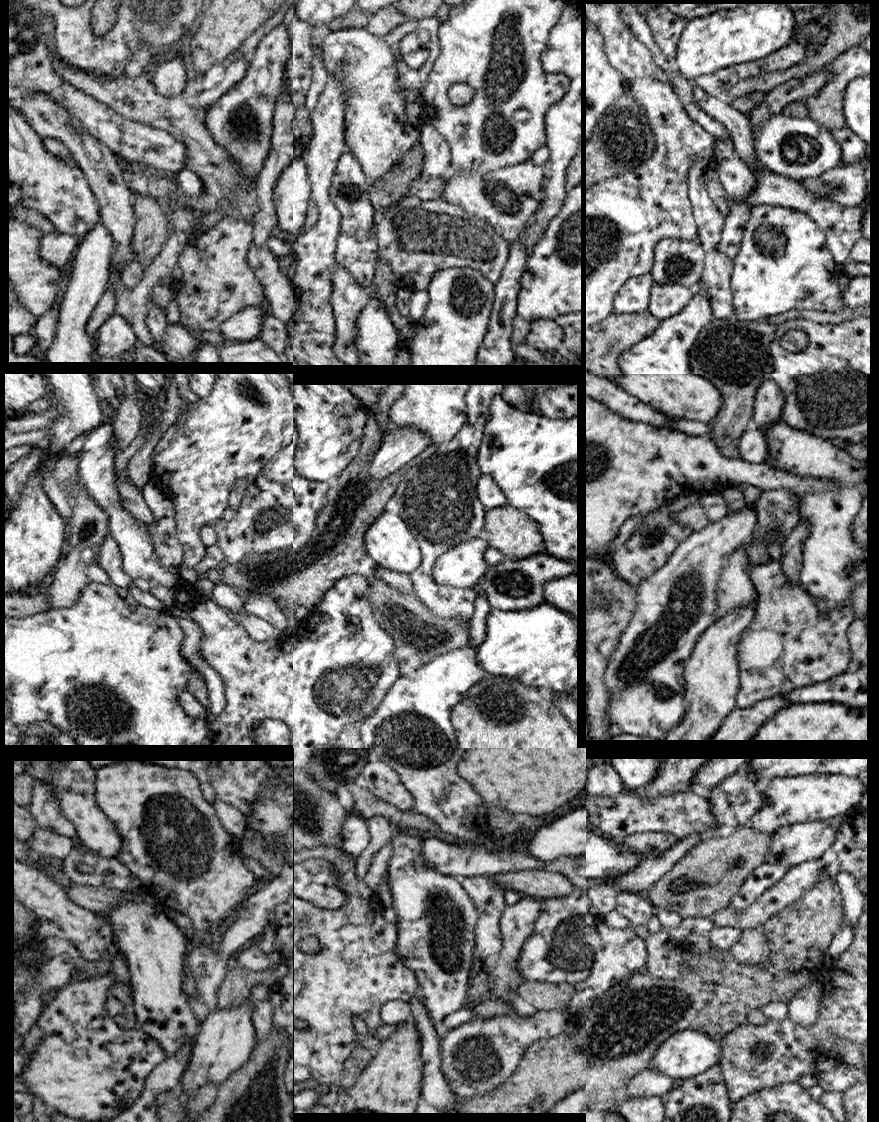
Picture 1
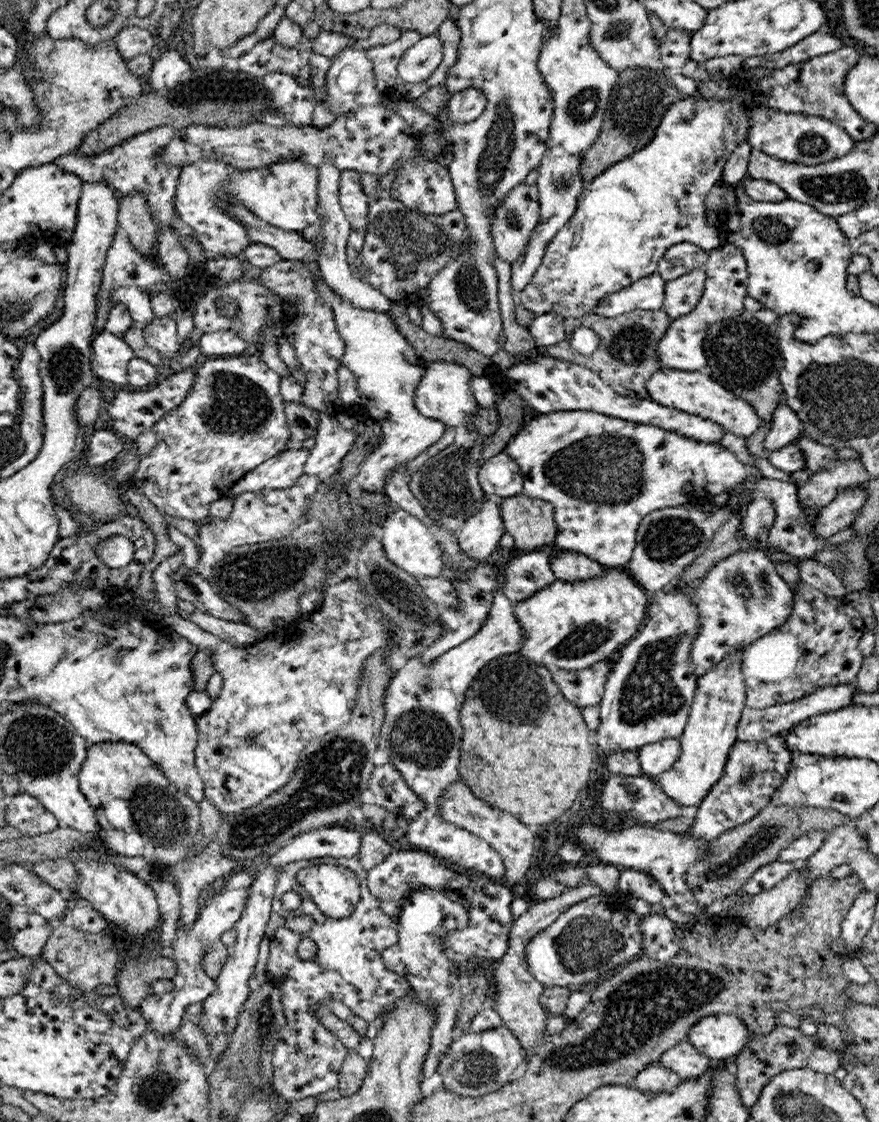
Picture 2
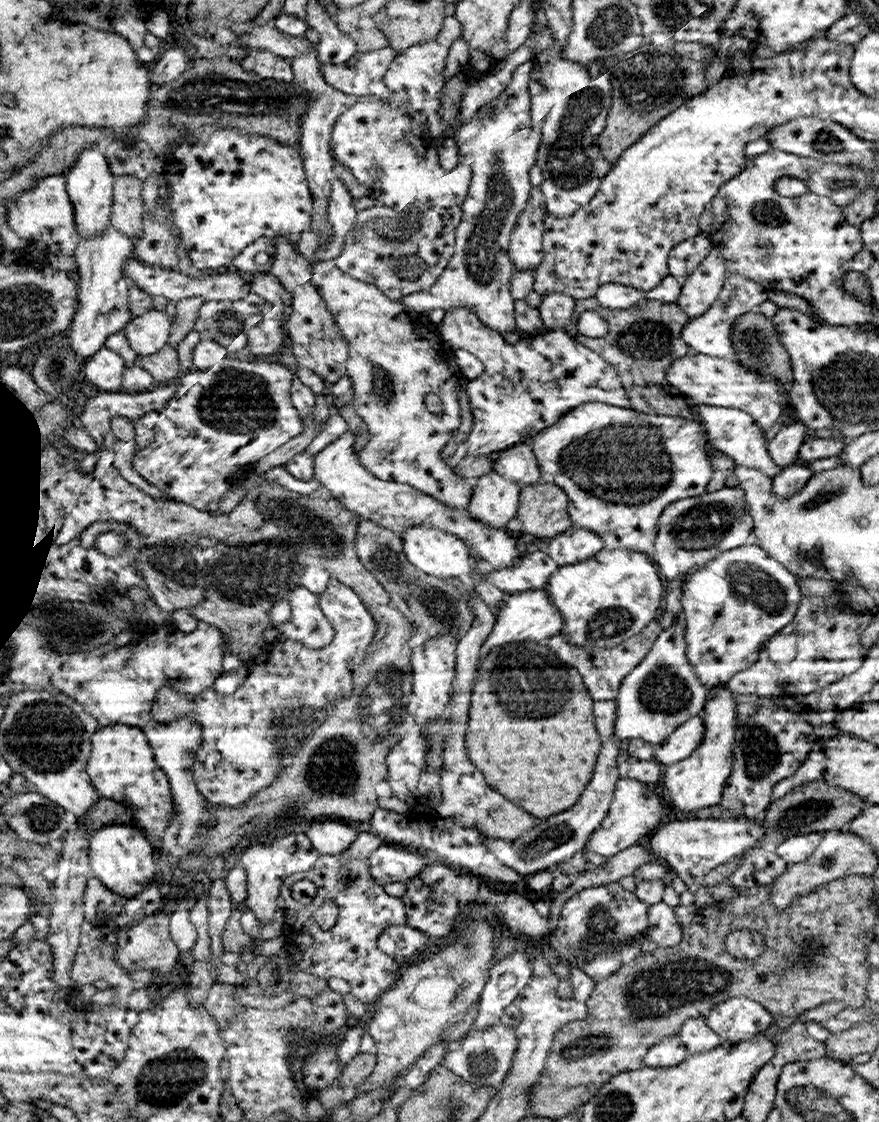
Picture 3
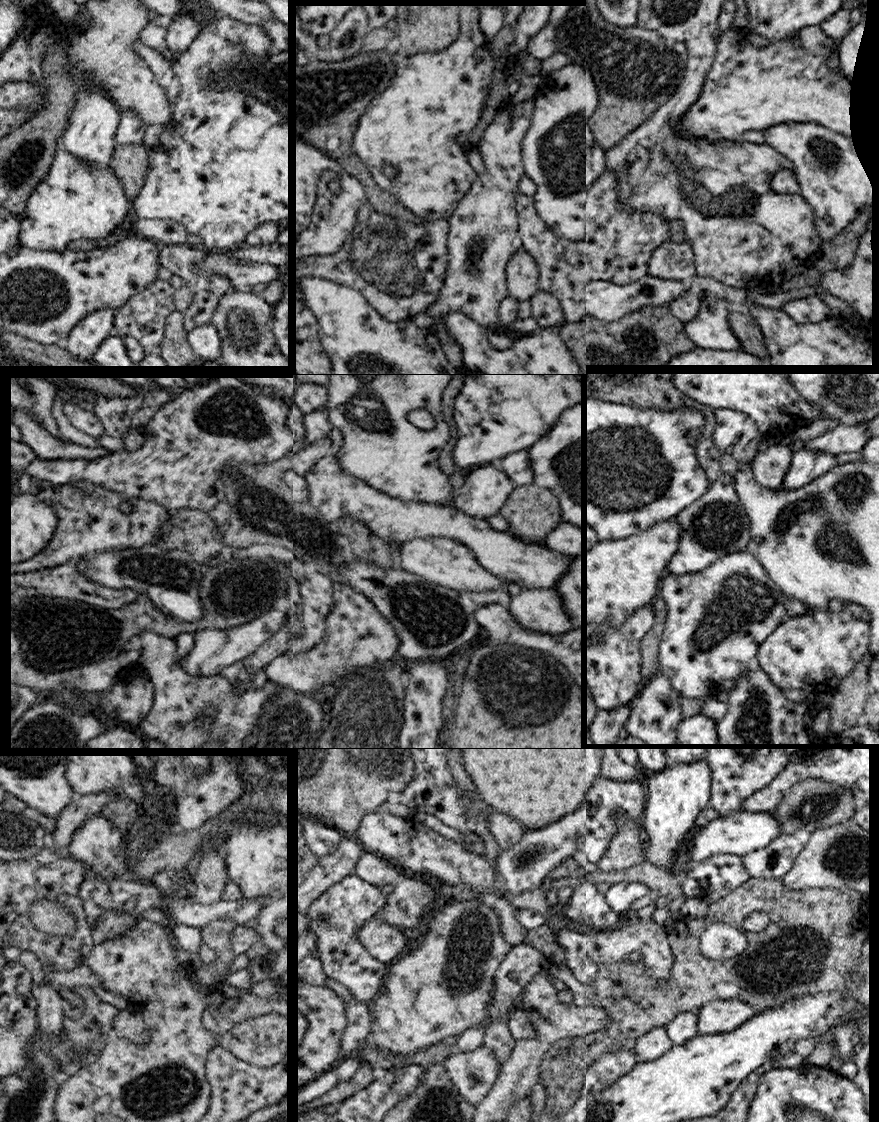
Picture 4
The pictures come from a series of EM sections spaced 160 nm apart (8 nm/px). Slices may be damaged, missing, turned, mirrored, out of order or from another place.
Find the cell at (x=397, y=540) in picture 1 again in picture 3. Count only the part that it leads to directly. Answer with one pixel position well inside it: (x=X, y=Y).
(x=435, y=552)

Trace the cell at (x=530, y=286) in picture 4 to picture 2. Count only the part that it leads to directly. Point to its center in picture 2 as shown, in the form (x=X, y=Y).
(x=519, y=215)

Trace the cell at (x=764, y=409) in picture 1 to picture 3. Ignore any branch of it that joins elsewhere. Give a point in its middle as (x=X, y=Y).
(x=784, y=452)

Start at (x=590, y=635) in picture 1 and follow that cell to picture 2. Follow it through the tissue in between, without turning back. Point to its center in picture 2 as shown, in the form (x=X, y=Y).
(x=572, y=566)

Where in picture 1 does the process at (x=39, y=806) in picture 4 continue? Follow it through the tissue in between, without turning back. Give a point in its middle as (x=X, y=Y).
(x=73, y=780)

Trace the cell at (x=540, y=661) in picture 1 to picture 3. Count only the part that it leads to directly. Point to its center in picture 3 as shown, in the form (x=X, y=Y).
(x=604, y=601)

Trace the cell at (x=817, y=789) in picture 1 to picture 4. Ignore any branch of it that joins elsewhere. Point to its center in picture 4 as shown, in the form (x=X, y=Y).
(x=847, y=759)

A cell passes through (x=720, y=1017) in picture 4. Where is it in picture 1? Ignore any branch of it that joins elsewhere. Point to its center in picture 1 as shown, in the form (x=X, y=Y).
(x=690, y=1053)

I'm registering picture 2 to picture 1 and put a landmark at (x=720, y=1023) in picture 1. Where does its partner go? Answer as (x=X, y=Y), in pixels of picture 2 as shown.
(x=732, y=1013)

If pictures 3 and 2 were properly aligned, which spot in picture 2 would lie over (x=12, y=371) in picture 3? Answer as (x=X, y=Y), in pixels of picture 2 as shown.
(x=21, y=364)

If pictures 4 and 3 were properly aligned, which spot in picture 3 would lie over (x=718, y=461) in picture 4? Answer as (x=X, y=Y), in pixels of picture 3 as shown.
(x=726, y=459)

